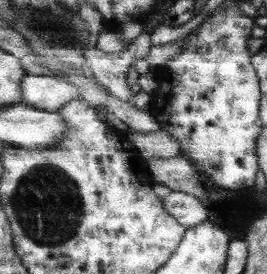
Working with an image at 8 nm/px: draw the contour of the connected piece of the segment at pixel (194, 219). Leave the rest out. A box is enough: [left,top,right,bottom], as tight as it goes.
[164,192,209,229]

